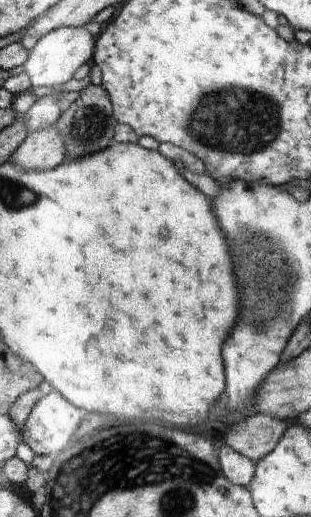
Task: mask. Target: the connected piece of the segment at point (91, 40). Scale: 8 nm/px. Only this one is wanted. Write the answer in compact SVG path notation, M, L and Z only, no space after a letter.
M85 25L78 27L59 27L47 33L29 51L23 64L24 72L33 86L49 86L58 88L60 84L71 80L78 68L92 60L96 37L93 37Z

